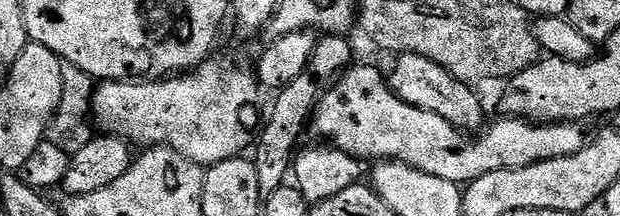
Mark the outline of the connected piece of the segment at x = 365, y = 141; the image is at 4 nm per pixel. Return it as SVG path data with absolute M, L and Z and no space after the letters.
M355 63L324 93L311 115L309 125L312 130L315 128L317 136L332 137L335 140L332 141L334 148L345 151L350 157L358 157L364 163L399 161L460 187L476 181L481 175L489 175L489 171L529 167L545 159L561 159L565 155L580 153L589 144L589 133L587 137L584 126L574 121L536 123L521 117L503 115L500 118L500 121L495 121L492 125L490 122L478 136L465 135L464 130L450 125L448 121L441 119L441 115L402 101L391 89L388 78L384 74L382 77L373 66Z

